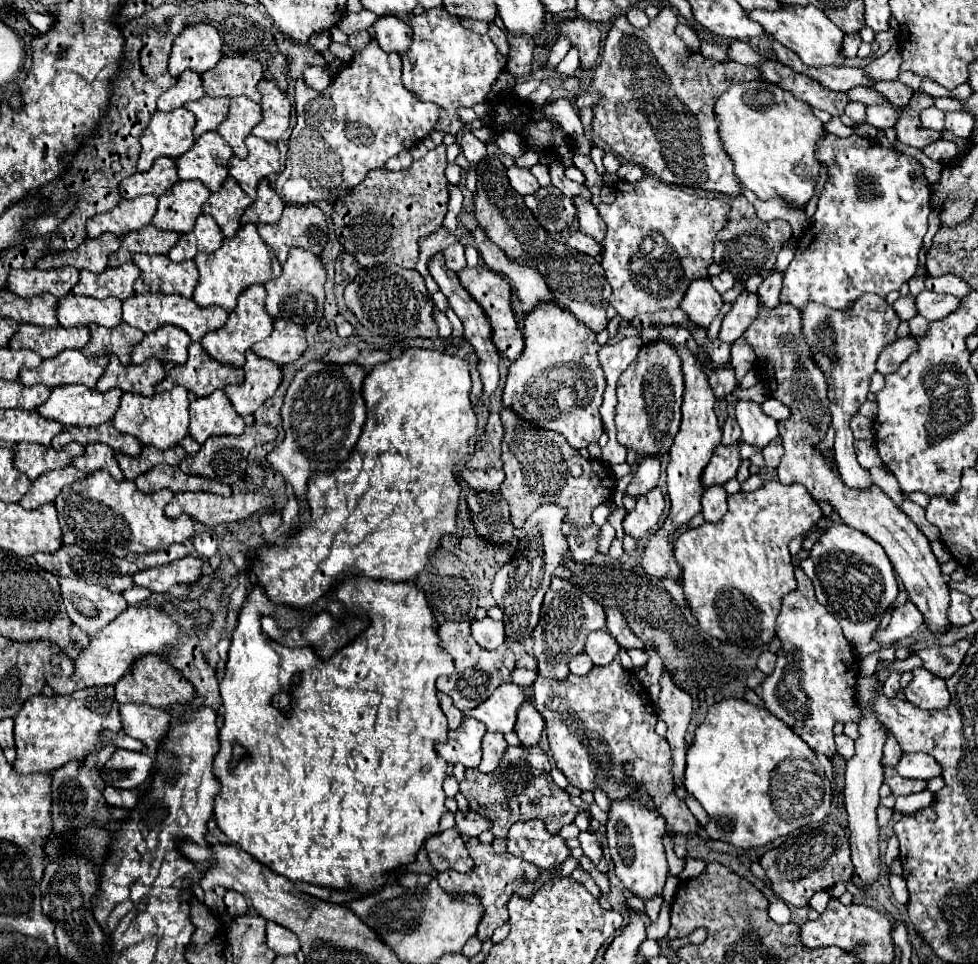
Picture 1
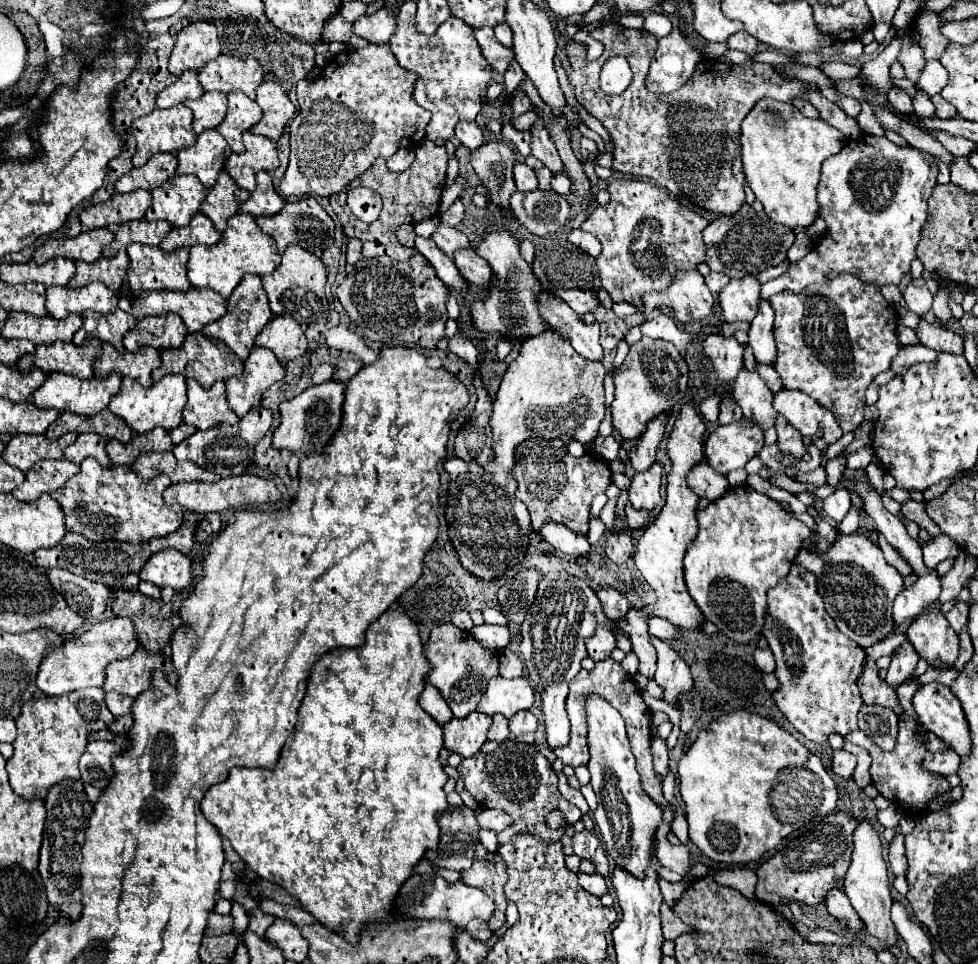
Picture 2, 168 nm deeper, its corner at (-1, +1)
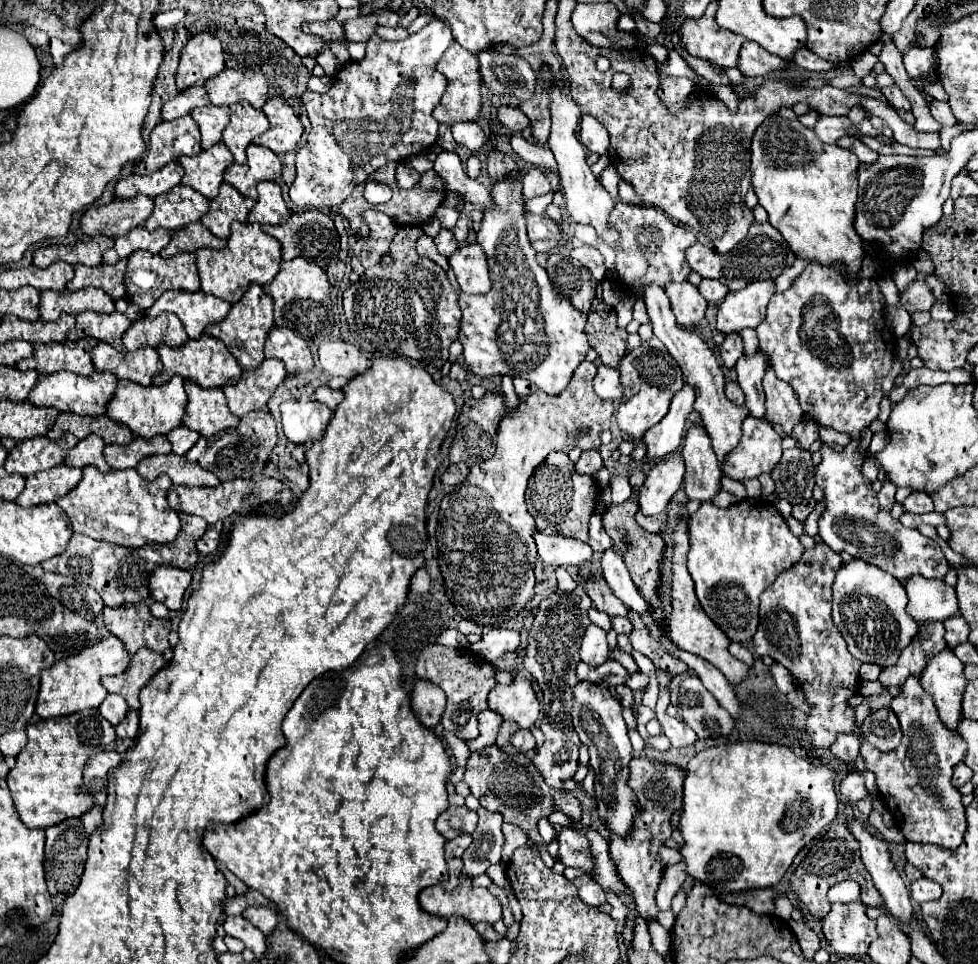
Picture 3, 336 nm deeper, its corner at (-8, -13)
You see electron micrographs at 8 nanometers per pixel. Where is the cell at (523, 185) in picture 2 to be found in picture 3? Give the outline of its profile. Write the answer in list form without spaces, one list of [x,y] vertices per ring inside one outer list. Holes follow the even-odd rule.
[[[537,167],[527,169],[527,173],[523,177],[523,197],[533,199],[533,197],[547,195],[549,191],[551,191],[551,187],[549,187],[549,181],[547,181],[545,173]]]

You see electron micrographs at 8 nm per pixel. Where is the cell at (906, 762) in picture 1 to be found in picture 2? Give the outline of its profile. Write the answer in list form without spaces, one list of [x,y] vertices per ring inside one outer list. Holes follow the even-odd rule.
[[[938,751],[938,753],[926,753],[924,757],[924,769],[940,775],[952,775],[958,773],[960,767],[960,757],[954,751]]]

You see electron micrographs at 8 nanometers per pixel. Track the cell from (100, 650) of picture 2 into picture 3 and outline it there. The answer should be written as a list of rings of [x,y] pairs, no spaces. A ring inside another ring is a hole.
[[[109,635],[95,645],[83,648],[81,653],[59,659],[53,667],[41,673],[41,689],[35,711],[43,719],[51,719],[57,715],[71,715],[75,711],[99,707],[107,697],[107,691],[101,685],[101,675],[121,675],[129,665],[131,655],[125,649],[123,641],[115,635]]]

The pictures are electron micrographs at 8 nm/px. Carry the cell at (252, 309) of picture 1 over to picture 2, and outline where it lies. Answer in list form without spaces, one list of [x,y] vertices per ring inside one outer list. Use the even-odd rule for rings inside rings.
[[[246,275],[240,281],[240,285],[234,289],[234,293],[228,297],[228,313],[224,317],[220,317],[218,321],[212,321],[210,325],[206,325],[206,329],[202,329],[202,333],[206,333],[206,337],[216,337],[216,339],[224,341],[240,357],[240,361],[244,361],[250,355],[250,349],[254,347],[254,337],[262,331],[262,327],[270,319],[272,319],[272,313],[270,313],[268,297],[266,297],[266,291],[262,289],[260,277]]]

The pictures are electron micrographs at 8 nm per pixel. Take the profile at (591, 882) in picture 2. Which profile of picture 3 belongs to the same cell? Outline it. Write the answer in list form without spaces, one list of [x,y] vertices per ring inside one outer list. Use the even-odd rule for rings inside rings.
[[[589,881],[589,883],[585,883],[583,887],[579,887],[579,897],[581,897],[583,903],[589,905],[589,907],[599,907],[599,905],[603,905],[603,889],[601,889],[595,881]]]

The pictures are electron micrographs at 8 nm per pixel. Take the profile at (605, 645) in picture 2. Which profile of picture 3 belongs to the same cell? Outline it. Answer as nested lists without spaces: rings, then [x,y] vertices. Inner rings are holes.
[[[589,625],[585,631],[585,639],[581,643],[581,661],[597,667],[609,659],[609,647],[605,631],[597,625]]]

